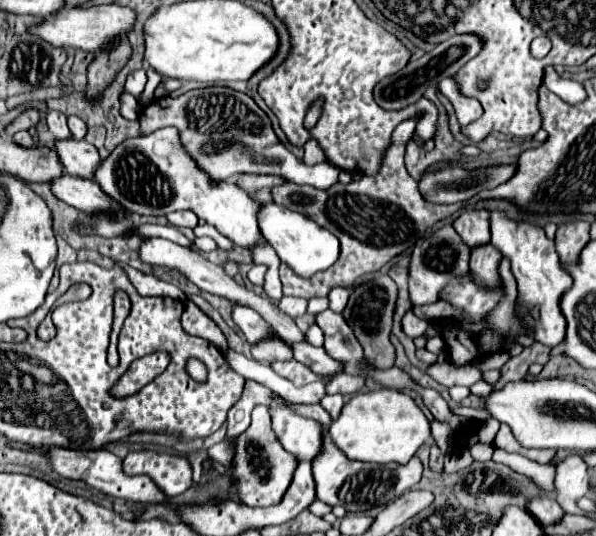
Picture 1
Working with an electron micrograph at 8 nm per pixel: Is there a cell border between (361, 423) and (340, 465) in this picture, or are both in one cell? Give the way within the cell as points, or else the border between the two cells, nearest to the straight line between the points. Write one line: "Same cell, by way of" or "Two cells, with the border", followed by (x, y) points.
Two cells, with the border (328, 426), (328, 434), (333, 443), (338, 447), (338, 450), (341, 450), (345, 457), (353, 461), (406, 465), (416, 456)

